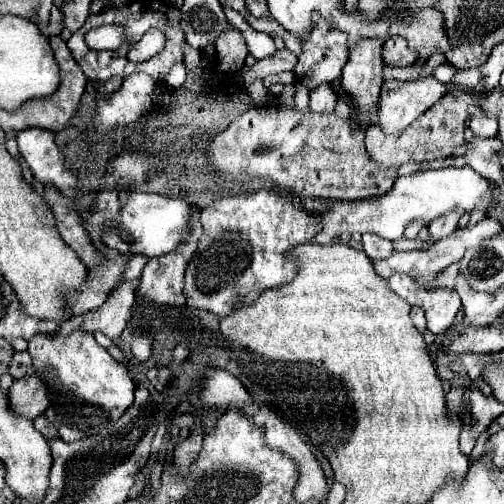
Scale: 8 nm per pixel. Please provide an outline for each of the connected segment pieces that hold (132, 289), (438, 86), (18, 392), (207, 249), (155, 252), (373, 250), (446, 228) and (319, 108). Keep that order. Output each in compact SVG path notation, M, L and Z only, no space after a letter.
M130 280L130 282L122 282L110 296L108 300L96 308L90 310L86 314L82 314L80 320L80 328L84 332L96 332L100 330L102 334L106 334L108 338L118 338L126 326L126 322L130 320L130 308L136 300L136 290L138 290L138 280Z
M434 76L412 82L384 82L378 102L378 126L386 134L404 132L420 114L442 98L446 86L448 84L438 82Z
M36 374L24 376L22 380L14 380L14 384L8 390L8 404L20 416L34 420L46 410L48 404L44 382Z
M258 190L248 196L222 198L200 212L200 222L204 232L198 242L198 250L194 252L194 258L186 268L186 306L216 312L216 316L226 316L240 302L248 304L266 288L290 282L296 276L296 264L294 260L286 260L284 252L298 244L312 242L312 238L320 232L320 224L314 214L306 212L304 208L296 208L290 200L272 190Z
M132 192L128 196L126 206L122 208L122 220L116 228L108 228L102 234L102 240L108 248L120 250L122 254L144 254L148 258L156 258L176 250L182 240L186 240L190 230L190 218L194 212L194 204L182 198L166 198L160 194L142 194Z
M362 234L362 246L364 246L366 256L372 262L382 260L392 254L392 242L388 242L386 238L380 238L376 234Z
M448 212L446 216L440 216L436 218L434 222L430 222L428 226L428 232L430 232L430 240L442 240L446 238L448 234L452 234L458 226L458 218L462 216L464 212Z
M322 84L310 92L310 110L320 114L330 114L336 106L336 94L330 84Z

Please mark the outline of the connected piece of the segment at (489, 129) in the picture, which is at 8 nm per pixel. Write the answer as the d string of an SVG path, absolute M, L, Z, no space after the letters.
M486 114L470 118L470 130L478 138L494 138L498 134L498 122Z

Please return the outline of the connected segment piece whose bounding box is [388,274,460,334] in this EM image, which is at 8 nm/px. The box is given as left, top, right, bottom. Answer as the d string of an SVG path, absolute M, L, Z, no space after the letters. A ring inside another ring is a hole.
M394 274L390 280L390 288L408 300L412 306L420 306L425 312L426 324L432 334L438 334L452 326L456 312L460 310L460 296L456 290L426 290L416 284L414 278Z

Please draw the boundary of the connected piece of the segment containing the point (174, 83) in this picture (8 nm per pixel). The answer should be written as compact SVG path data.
M176 64L172 70L170 70L170 76L168 76L168 84L172 88L180 88L186 80L186 70L184 70L184 64Z

